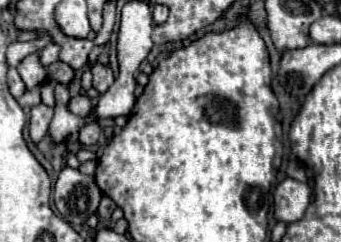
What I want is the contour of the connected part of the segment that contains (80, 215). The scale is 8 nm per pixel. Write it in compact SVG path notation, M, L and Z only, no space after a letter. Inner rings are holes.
M63 168L55 184L55 206L69 224L85 224L97 212L101 190L93 176L81 174L75 168Z

